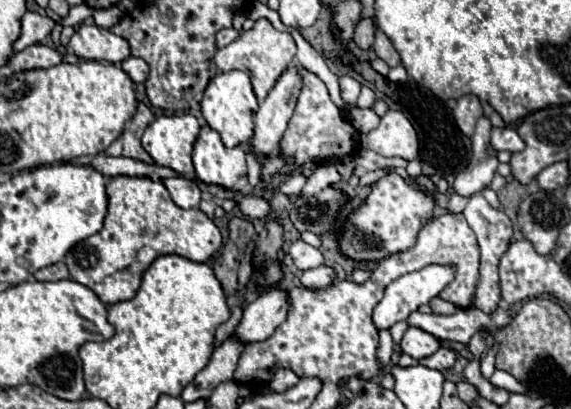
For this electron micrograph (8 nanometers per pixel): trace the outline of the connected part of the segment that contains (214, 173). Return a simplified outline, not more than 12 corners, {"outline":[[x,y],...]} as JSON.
{"outline":[[201,127],[193,147],[195,177],[253,193],[245,151],[227,149]]}

